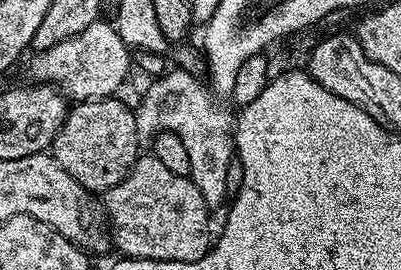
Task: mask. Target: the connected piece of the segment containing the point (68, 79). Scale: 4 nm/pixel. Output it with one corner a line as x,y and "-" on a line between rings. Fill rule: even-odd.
100,19
89,23
81,35
73,35
48,49
40,49
31,61
31,73
36,82
58,87
76,102
94,101
118,94
127,72
131,69
132,50
122,41
116,26

